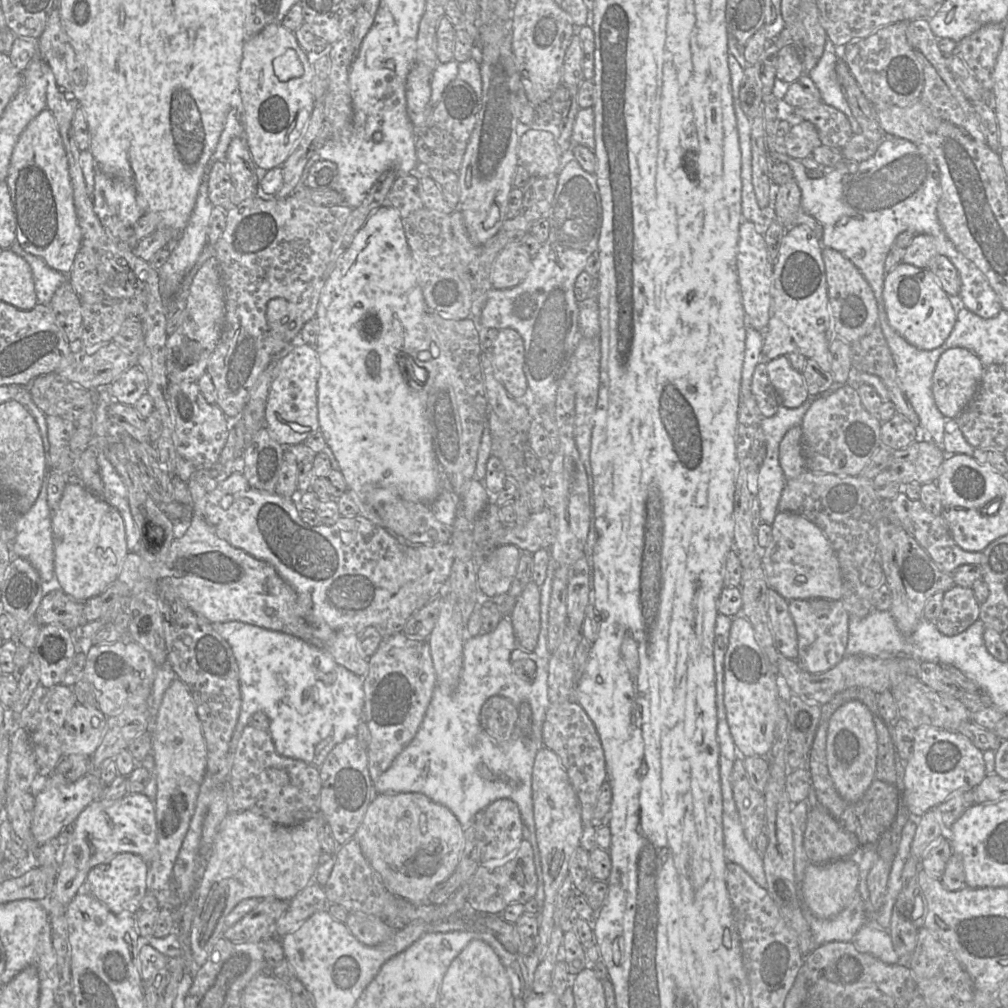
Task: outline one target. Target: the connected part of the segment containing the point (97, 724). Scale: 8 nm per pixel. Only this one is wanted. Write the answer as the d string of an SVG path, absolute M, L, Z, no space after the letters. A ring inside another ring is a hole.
M76 703L67 715L62 729L62 756L92 756L102 741L107 719L100 709Z

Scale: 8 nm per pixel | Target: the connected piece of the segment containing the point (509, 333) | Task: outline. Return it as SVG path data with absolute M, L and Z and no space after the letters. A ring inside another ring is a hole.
M511 328L499 330L490 352L494 376L513 399L523 396L528 384L524 373L524 344L520 334Z

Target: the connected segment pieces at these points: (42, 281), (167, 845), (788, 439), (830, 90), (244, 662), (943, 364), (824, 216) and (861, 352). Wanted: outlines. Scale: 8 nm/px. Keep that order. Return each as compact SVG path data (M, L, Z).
M16 242L9 249L25 259L30 265L37 302L49 305L55 291L68 279L68 275L50 268L41 258L25 252Z
M177 677L164 693L151 736L157 782L156 847L148 867L147 892L158 892L172 887L173 867L195 811L207 767L206 743L195 702L186 684Z
M801 426L790 428L779 445L779 463L788 480L798 477L806 470L802 455Z
M829 38L826 40L823 54L815 67L807 74L818 88L822 102L844 113L850 122L852 132L860 134L861 127L852 114L843 88L836 74L836 63L841 58L841 49Z
M241 621L212 623L212 626L230 645L239 669L241 710L229 742L229 752L233 753L233 757L243 729L256 712L264 712L269 717L268 732L278 754L302 760L316 768L321 767L329 752L337 744L349 736L356 735L364 712L362 677L336 663L324 649L293 635Z
M955 347L939 358L932 378L932 392L939 411L945 418L956 419L974 398L983 374L984 365L970 350Z
M885 136L885 138L880 143L876 153L869 159L861 162L842 161L840 162L840 164L835 165L835 167L833 167L829 172L825 173L821 178L817 178L817 179L811 179L807 176L806 174L807 168L803 165L801 160L792 158L788 156L786 153L772 153L770 155L775 162L784 162L790 166L794 176L793 179L797 182L801 190L802 209L806 213L813 216L822 226L823 234L821 237L821 243L823 245L823 248L831 248L831 249L837 250L841 252L849 260L851 260L854 263L854 265L860 270L863 276L866 278L875 296L883 296L884 281L886 276L884 266L885 266L885 261L890 249L894 246L896 238L898 237L899 234L901 234L904 231L910 230L915 232L915 234L927 234L932 236L935 240L935 247L937 250L937 254L946 256L951 261L951 263L955 266L961 280L961 289L959 293L961 306L967 308L969 311L973 312L974 314L984 319L993 318L1002 310L1000 300L997 294L995 293L995 291L990 286L986 276L970 260L968 260L963 254L961 254L956 249L954 244L945 234L939 222L939 219L937 216L937 205L941 196L940 172L935 160L935 156L928 147L919 146L903 138L898 138L895 136Z
M878 324L869 333L851 344L851 363L854 372L879 377L888 390L896 414L905 416L915 427L920 427L914 408L898 384L896 365Z

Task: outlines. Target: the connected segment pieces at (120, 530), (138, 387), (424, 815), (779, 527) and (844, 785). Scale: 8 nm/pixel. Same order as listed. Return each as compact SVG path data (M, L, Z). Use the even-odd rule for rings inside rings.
M70 480L51 518L55 584L78 602L103 593L114 583L128 554L124 521L116 508L101 495Z
M136 363L132 365L109 386L112 398L124 405L134 406L147 392L147 376Z
M421 793L375 794L354 839L389 892L413 904L425 904L434 888L455 872L463 850L464 829L448 808Z
M777 512L762 565L769 587L787 601L842 598L842 576L836 553L821 529L801 515Z
M858 700L845 703L832 715L827 735L827 765L834 786L843 800L859 801L875 779L877 733L869 708Z

